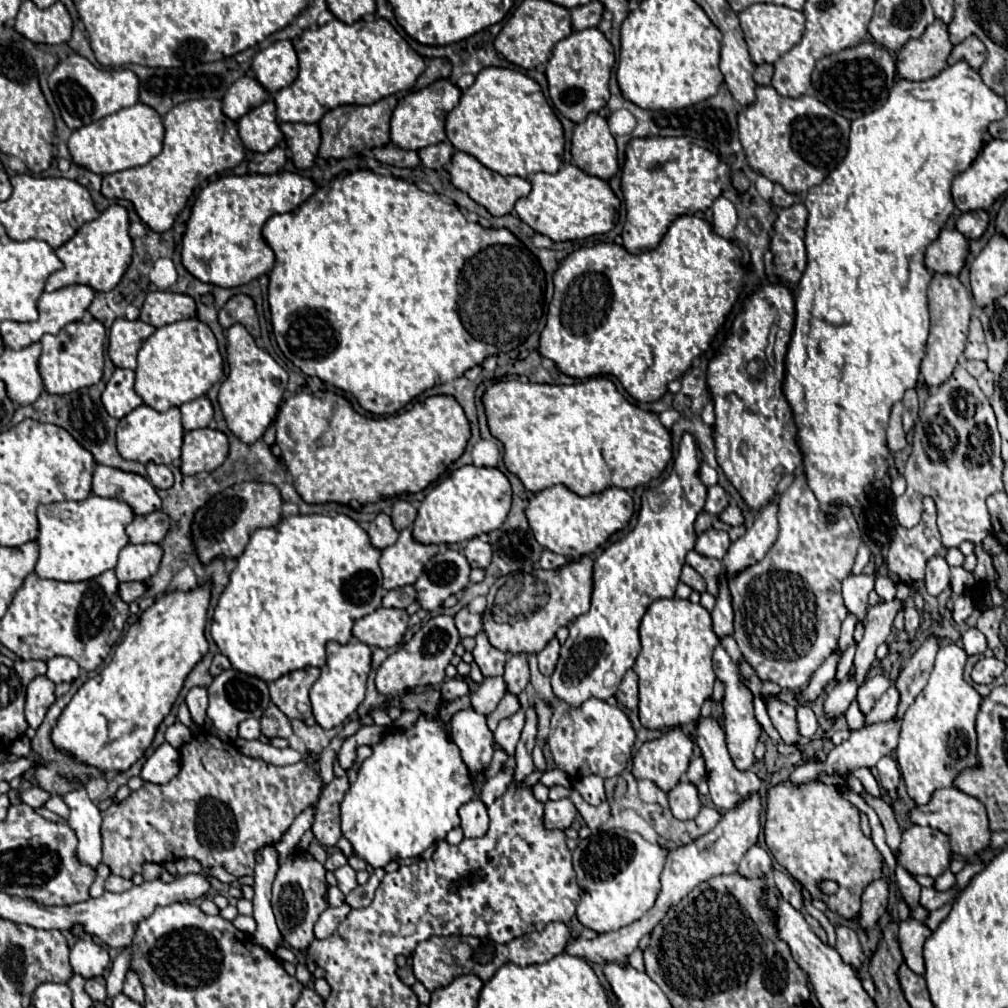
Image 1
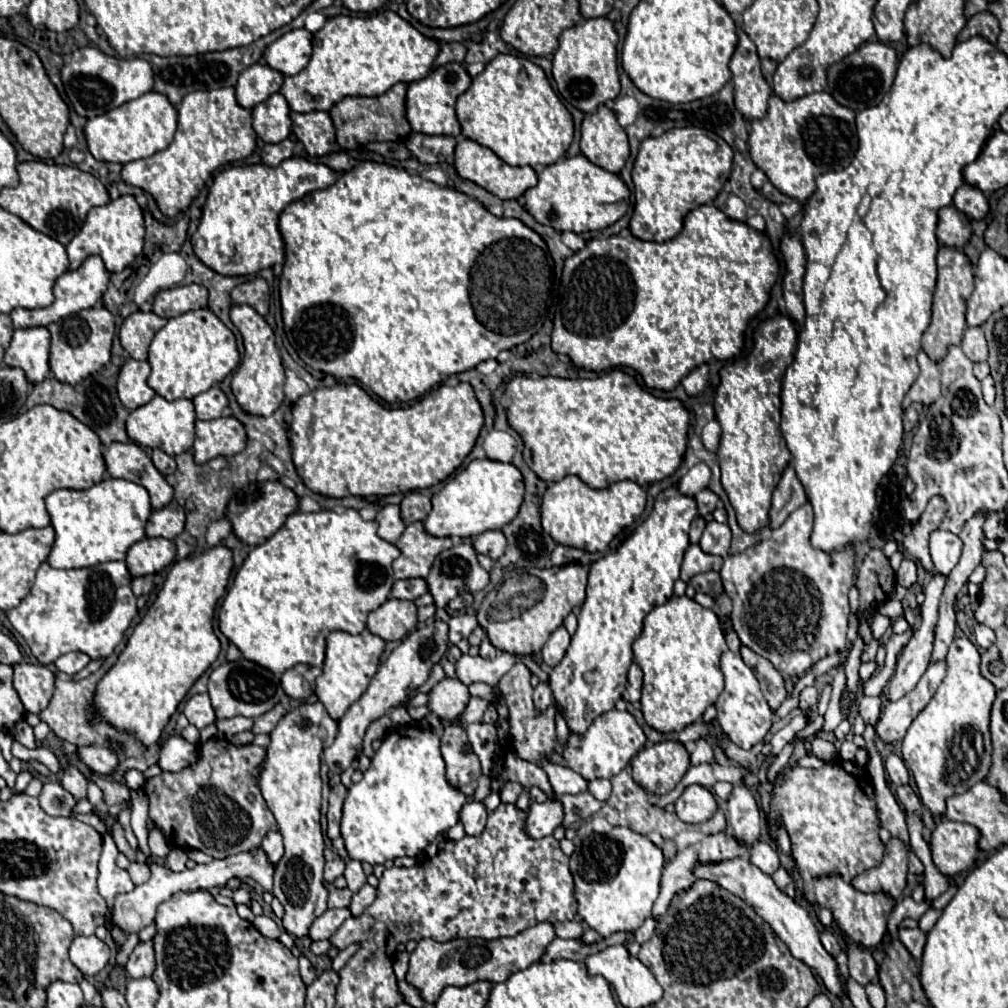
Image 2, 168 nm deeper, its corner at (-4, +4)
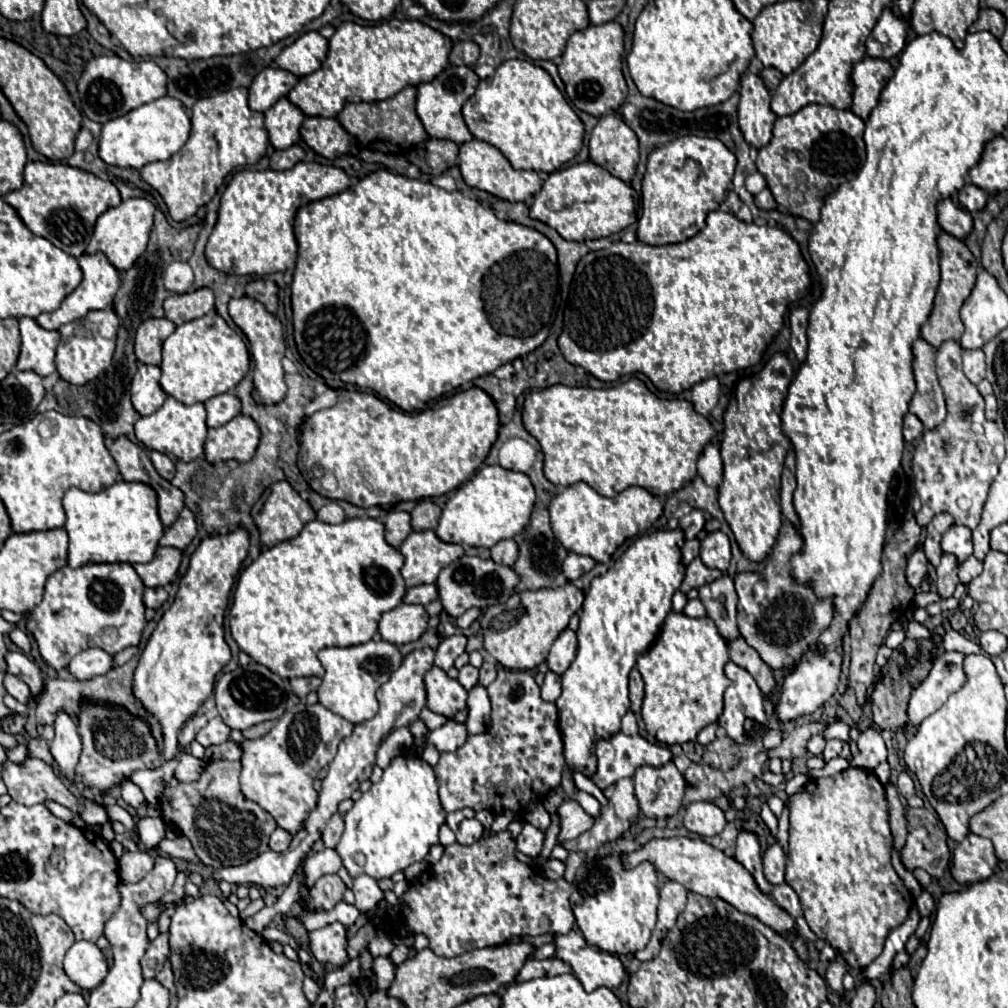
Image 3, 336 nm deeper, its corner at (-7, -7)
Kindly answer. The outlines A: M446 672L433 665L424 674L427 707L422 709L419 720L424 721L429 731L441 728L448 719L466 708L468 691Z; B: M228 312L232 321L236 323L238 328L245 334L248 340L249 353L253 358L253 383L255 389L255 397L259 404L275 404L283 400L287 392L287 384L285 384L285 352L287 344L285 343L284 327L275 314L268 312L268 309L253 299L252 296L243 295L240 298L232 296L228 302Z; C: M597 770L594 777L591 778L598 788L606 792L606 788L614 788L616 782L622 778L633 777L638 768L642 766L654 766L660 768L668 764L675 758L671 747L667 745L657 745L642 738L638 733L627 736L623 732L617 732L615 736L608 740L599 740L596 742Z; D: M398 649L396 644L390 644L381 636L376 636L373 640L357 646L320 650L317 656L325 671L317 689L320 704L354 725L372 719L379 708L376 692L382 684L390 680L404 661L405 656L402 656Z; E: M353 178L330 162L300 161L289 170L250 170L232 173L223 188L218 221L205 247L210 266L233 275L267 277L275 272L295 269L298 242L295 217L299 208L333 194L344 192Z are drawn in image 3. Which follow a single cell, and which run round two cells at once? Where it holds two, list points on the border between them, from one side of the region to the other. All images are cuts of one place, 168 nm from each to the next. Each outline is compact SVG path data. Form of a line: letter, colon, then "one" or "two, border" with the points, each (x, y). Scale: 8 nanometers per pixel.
A: two, border (426, 707), (438, 713), (449, 718)
B: one
C: one
D: one
E: one

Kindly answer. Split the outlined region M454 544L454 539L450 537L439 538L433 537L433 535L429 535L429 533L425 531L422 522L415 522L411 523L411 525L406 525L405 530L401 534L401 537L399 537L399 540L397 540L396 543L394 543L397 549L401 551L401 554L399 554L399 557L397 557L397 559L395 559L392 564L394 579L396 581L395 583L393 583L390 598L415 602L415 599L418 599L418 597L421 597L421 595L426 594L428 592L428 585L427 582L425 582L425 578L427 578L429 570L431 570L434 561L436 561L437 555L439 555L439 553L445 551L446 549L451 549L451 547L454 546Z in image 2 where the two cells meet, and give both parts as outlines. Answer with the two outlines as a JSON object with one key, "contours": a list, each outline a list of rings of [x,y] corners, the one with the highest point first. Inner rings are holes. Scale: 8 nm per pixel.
{"contours":[[[[422,522],[406,525],[401,537],[394,543],[401,551],[392,564],[394,579],[427,578],[437,555],[451,549],[454,544],[450,537],[429,535]]],[[[411,578],[396,580],[393,583],[390,598],[414,601],[428,592],[428,585],[425,578]]]]}

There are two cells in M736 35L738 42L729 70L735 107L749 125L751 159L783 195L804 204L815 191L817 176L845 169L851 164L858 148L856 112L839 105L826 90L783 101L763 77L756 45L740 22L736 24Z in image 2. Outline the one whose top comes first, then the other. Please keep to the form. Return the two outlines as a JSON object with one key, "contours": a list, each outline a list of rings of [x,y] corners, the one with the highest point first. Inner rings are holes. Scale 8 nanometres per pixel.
{"contours":[[[[740,22],[736,24],[738,38],[735,52],[729,63],[734,87],[735,107],[747,122],[764,117],[772,95],[772,86],[763,77],[756,45]]],[[[826,90],[783,101],[772,92],[767,113],[748,122],[749,153],[753,163],[783,195],[801,204],[816,188],[816,177],[847,168],[858,148],[856,112],[839,105]]]]}

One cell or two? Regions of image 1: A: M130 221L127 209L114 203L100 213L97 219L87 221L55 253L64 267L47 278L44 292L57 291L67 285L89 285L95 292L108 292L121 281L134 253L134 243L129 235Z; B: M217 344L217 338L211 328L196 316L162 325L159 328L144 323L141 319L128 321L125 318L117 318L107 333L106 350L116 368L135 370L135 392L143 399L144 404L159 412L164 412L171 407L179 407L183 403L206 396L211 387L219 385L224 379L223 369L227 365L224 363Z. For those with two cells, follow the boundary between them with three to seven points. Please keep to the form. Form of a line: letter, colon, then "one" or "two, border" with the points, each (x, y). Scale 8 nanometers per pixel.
A: one
B: two, border (156, 328), (138, 349), (135, 370)

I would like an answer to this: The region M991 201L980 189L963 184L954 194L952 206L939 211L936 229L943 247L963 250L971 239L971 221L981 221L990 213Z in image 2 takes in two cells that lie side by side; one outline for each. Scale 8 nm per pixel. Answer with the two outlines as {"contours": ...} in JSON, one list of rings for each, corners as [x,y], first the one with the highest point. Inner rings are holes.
{"contours":[[[[963,184],[954,194],[952,206],[965,213],[969,220],[981,221],[990,213],[991,201],[980,189]]],[[[955,206],[941,209],[936,229],[936,236],[940,246],[963,250],[972,237],[971,221],[965,213],[957,211]]]]}

